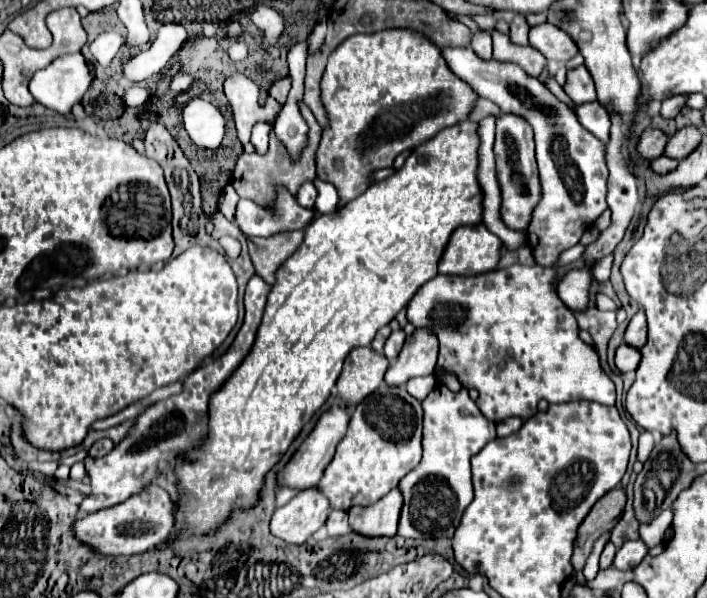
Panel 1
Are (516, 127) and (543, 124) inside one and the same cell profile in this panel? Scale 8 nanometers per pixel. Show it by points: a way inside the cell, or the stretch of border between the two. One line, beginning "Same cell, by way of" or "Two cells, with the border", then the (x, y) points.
Two cells, with the border (502, 113), (519, 114), (532, 125), (535, 140), (535, 159), (541, 188), (541, 198), (536, 205)

